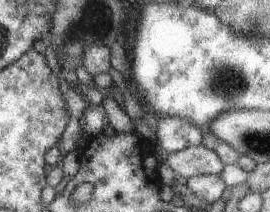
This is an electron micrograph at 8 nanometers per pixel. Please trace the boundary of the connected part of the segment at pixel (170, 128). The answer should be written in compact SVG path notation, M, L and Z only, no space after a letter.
M160 117L156 126L157 144L168 153L200 145L203 132L197 124L182 117Z

